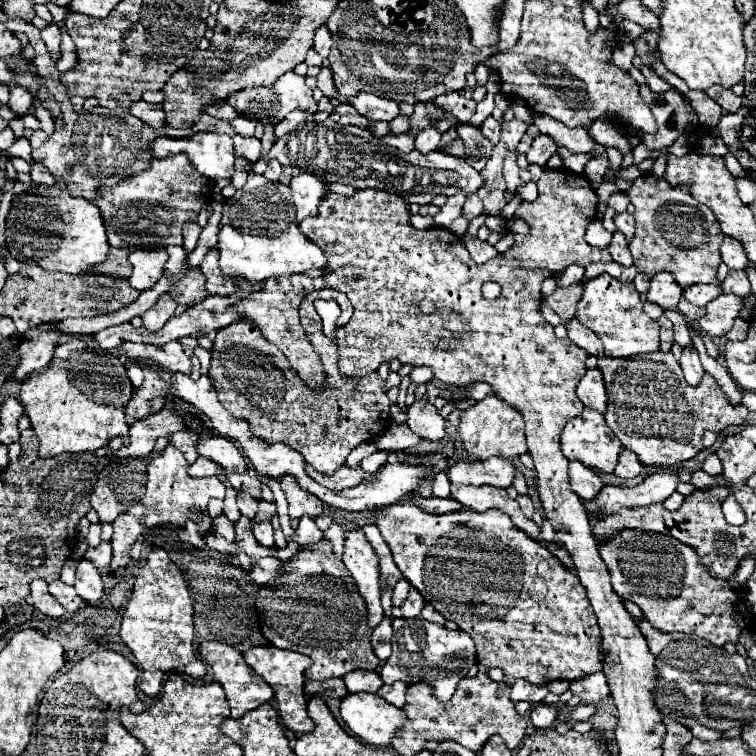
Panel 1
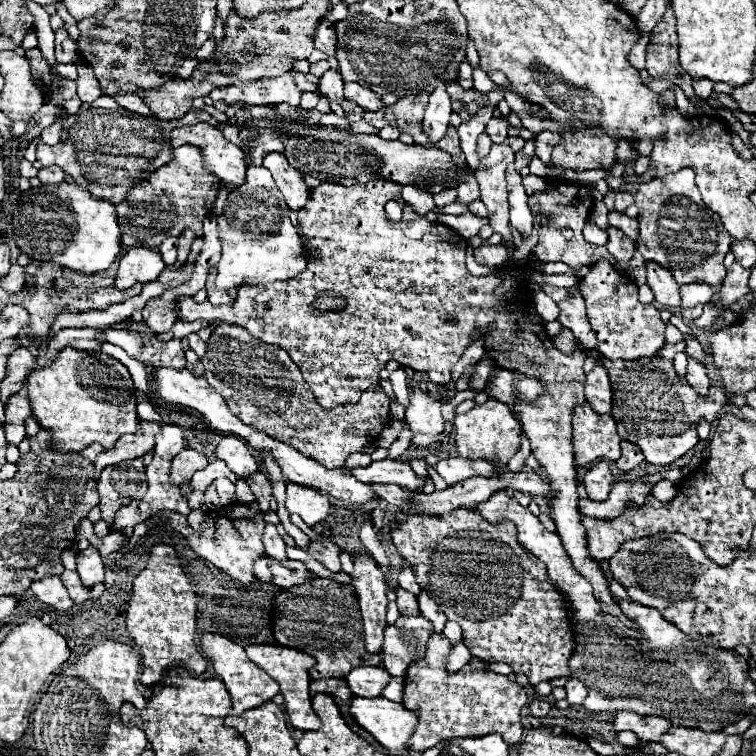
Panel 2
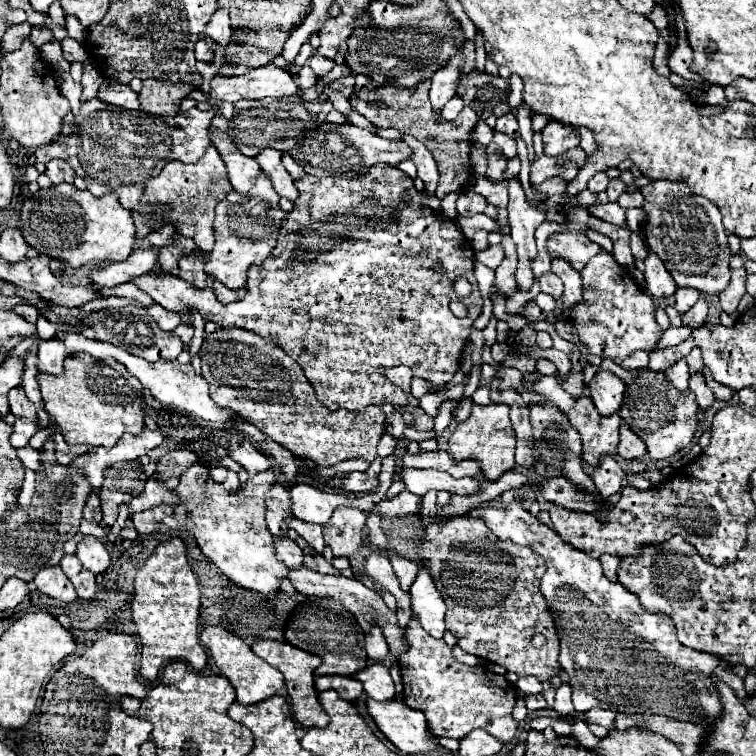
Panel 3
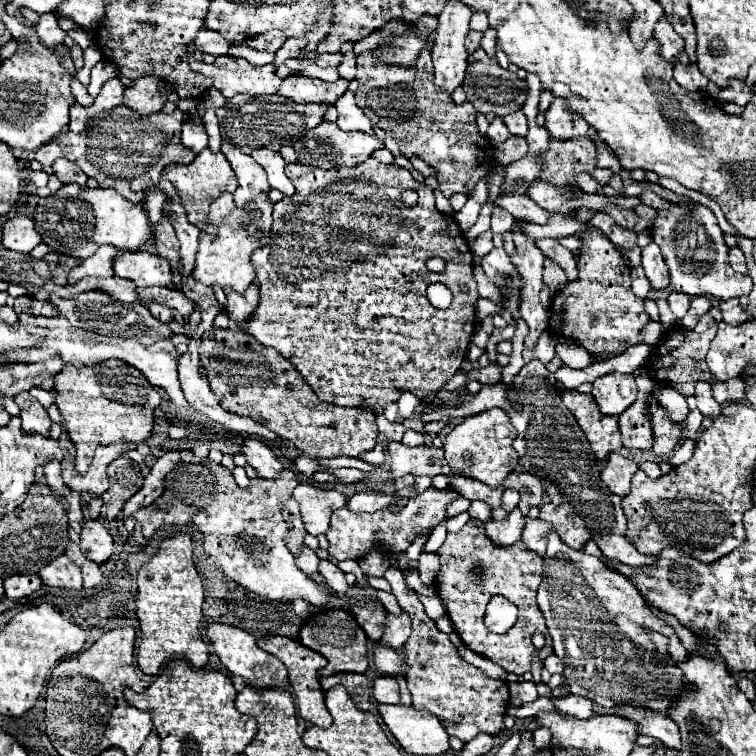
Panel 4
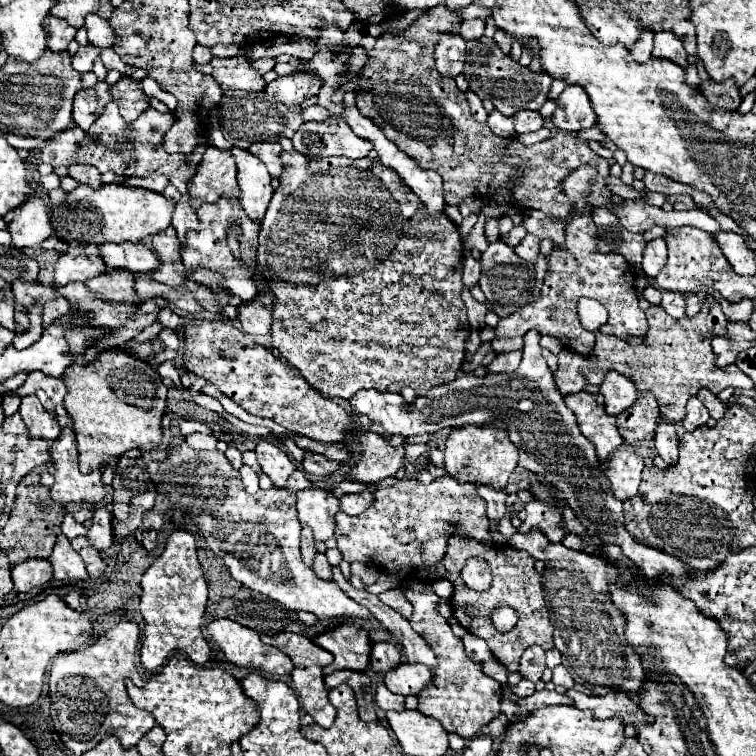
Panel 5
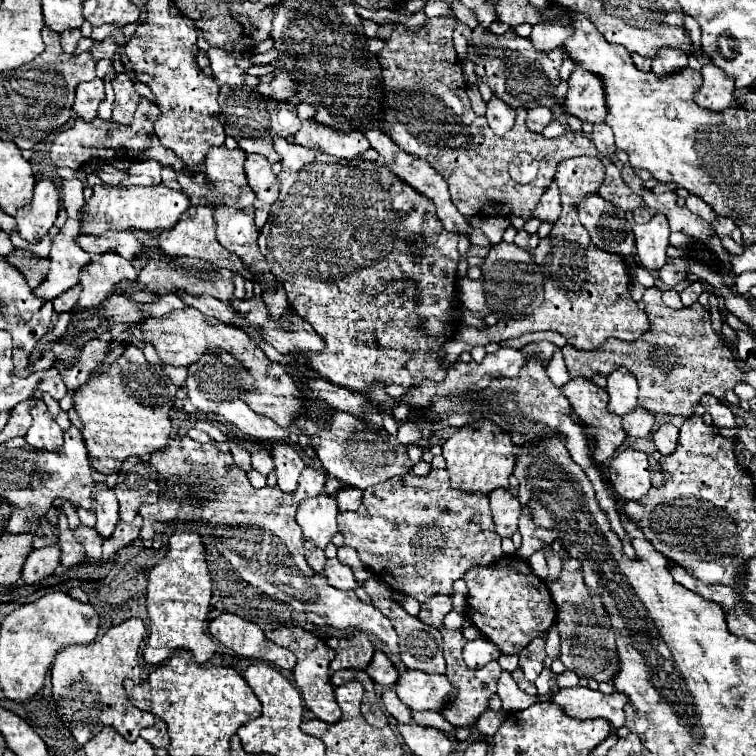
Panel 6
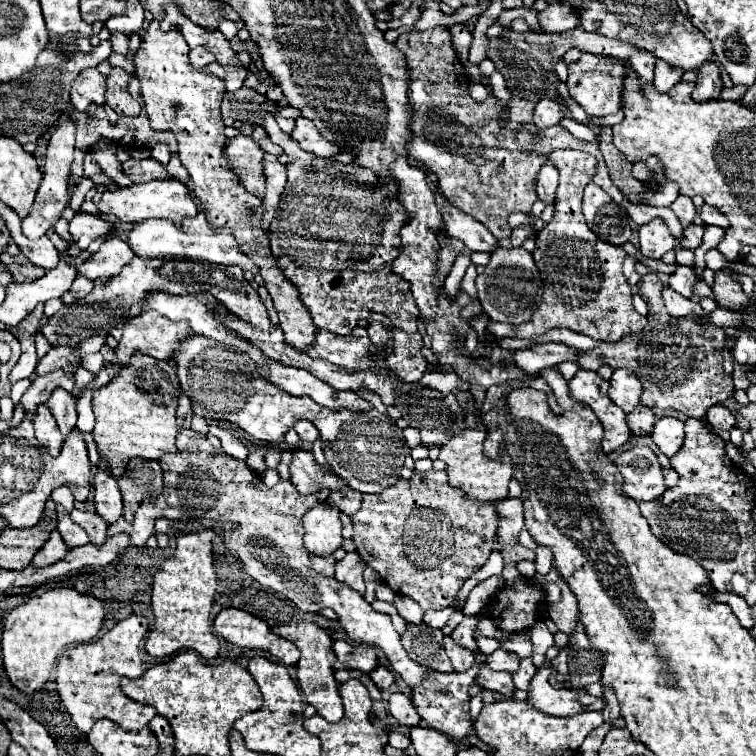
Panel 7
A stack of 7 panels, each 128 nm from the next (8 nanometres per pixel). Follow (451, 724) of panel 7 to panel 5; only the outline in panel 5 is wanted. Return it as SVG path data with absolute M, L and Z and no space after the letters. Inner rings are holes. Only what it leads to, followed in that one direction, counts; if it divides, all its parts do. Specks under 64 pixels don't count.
M466 634L462 641L466 654L473 662L480 664L480 660L494 658L488 644L484 644L484 640L480 640L480 638L472 636L472 634ZM402 662L398 664L394 670L384 674L384 684L388 686L388 690L402 694L402 696L418 696L420 688L424 688L424 684L428 684L430 680L430 668L418 662Z

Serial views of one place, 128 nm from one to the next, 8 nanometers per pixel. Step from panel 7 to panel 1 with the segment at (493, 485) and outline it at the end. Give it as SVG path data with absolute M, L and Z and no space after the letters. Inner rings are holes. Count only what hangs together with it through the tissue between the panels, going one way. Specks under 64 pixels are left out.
M488 394L484 400L476 402L472 408L464 410L460 414L460 426L458 426L460 438L464 442L464 448L468 454L476 456L478 460L482 458L516 458L526 452L526 438L524 438L524 420L522 414L500 400L496 394Z

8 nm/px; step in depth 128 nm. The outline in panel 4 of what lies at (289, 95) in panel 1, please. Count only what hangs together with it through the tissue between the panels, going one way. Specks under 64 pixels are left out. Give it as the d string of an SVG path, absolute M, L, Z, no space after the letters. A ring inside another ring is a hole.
M218 56L214 64L204 64L189 57L191 70L202 72L204 76L212 78L214 88L222 92L224 98L232 98L236 94L248 96L262 96L262 94L276 94L282 78L276 74L276 66L254 66L244 58L230 58Z

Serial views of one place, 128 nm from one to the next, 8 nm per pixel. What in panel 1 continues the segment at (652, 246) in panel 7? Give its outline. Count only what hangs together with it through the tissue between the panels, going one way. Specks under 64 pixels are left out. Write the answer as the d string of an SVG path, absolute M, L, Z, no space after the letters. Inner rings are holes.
M660 272L650 280L648 302L658 304L664 310L674 310L682 296L682 288L676 284L674 276L668 272Z

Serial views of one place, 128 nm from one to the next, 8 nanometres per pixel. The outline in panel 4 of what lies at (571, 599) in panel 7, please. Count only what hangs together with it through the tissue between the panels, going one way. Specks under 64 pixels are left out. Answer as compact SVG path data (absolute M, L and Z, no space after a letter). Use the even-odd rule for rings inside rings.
M526 518L526 528L523 530L521 540L529 550L544 557L547 547L546 532L548 530L552 530L552 524L548 524L539 518Z

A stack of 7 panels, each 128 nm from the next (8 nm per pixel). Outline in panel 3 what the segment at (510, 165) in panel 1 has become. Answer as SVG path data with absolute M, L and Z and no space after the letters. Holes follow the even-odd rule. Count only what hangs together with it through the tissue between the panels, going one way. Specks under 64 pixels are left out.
M518 176L508 178L508 216L512 226L512 238L518 248L518 270L516 270L516 282L522 292L528 292L528 288L534 282L534 272L530 270L530 260L536 254L536 242L534 242L534 230L546 220L546 214L542 210L536 210L528 206Z

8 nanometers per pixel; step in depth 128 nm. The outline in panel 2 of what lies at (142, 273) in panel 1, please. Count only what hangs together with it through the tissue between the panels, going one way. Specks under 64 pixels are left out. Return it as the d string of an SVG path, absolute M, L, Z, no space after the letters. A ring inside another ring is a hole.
M130 248L120 260L118 268L118 278L116 278L116 288L126 290L134 286L136 282L146 284L152 282L160 276L160 272L166 268L160 252L150 250L150 248Z

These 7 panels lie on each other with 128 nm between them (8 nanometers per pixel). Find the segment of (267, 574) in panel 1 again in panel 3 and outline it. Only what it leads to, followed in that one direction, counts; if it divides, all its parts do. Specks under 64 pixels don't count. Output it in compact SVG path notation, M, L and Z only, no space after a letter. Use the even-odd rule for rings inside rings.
M306 566L302 568L290 568L288 570L288 580L292 582L292 586L300 592L300 594L306 594L306 596L328 596L328 598L334 598L334 600L340 600L344 604L344 608L348 608L358 624L362 626L362 618L372 618L380 628L382 628L382 634L386 638L386 644L388 644L388 650L390 650L390 662L392 666L398 664L398 658L400 654L404 654L404 650L408 648L408 640L406 640L406 628L400 628L398 626L398 620L396 620L396 614L388 610L388 606L384 604L382 596L378 592L372 592L368 590L364 584L360 584L358 580L354 578L346 578L342 574L338 576L324 576L320 572L314 572Z

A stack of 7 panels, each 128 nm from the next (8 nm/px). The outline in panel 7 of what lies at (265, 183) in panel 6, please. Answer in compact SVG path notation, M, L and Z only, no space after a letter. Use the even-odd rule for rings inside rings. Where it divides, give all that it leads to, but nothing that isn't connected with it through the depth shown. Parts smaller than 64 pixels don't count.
M266 154L262 158L264 162L264 176L266 176L266 196L262 198L262 206L264 206L264 216L260 220L260 226L264 230L268 230L268 224L272 222L278 202L280 202L280 194L286 186L286 166L282 166L278 162L276 156Z

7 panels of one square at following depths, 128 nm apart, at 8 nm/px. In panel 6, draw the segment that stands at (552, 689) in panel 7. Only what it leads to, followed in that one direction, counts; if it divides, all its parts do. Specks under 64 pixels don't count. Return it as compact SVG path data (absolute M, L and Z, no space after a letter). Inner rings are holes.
M568 688L560 690L550 698L552 702L560 704L564 712L578 720L590 720L590 718L606 718L614 728L624 726L624 710L630 704L628 696L622 692L614 692L610 696L590 690L590 688Z

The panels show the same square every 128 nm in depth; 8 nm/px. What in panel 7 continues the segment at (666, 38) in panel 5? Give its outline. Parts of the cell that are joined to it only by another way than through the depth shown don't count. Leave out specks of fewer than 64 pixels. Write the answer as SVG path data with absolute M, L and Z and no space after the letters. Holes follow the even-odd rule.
M656 60L656 68L654 68L654 86L660 92L670 90L674 84L678 84L682 80L684 70L676 68L672 64L664 64L662 60Z

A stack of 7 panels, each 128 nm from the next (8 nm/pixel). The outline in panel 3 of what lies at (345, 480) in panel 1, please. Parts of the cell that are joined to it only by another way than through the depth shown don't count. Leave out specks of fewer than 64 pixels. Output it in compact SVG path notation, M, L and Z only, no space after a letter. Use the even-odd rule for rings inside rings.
M400 468L400 470L396 470L396 474L404 482L406 490L416 496L424 496L428 490L464 492L464 496L468 496L468 492L474 492L480 484L478 480L468 480L468 478L454 480L452 476L448 476L448 472L440 472L440 470Z

